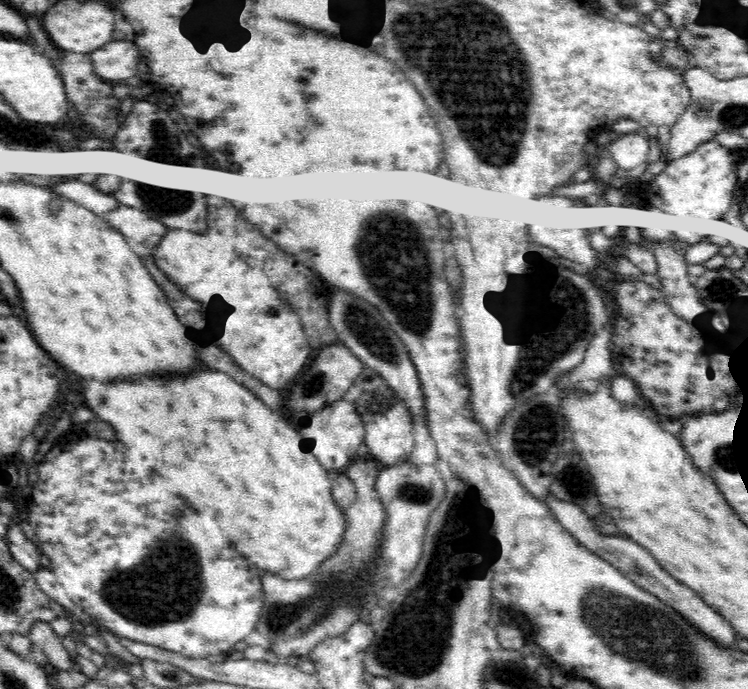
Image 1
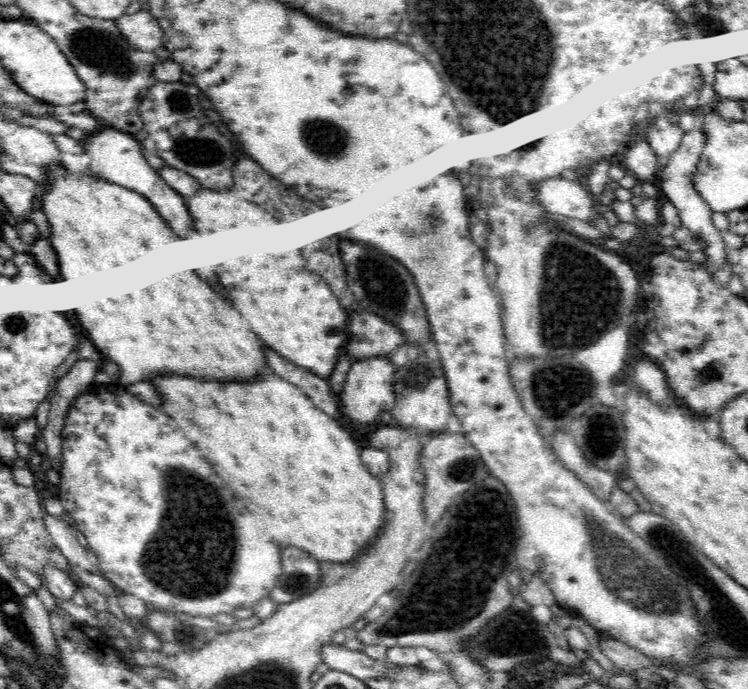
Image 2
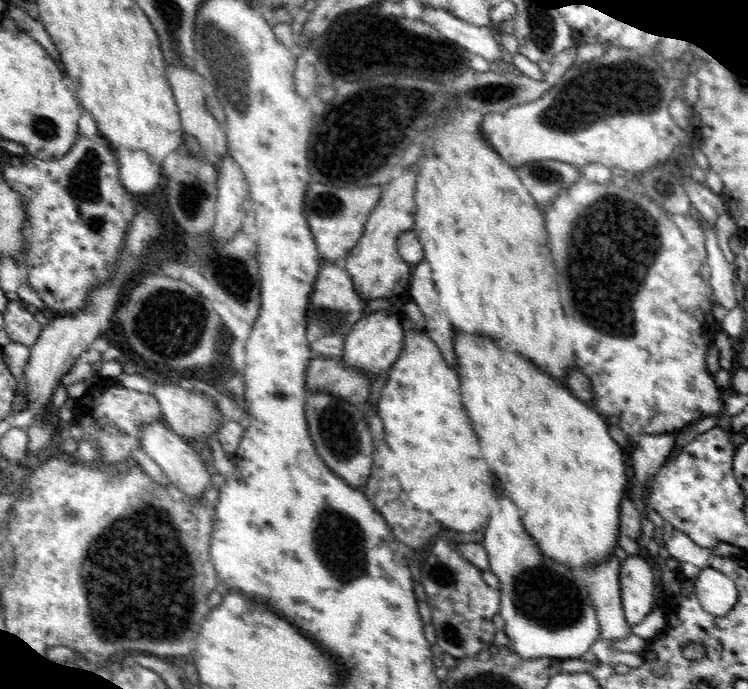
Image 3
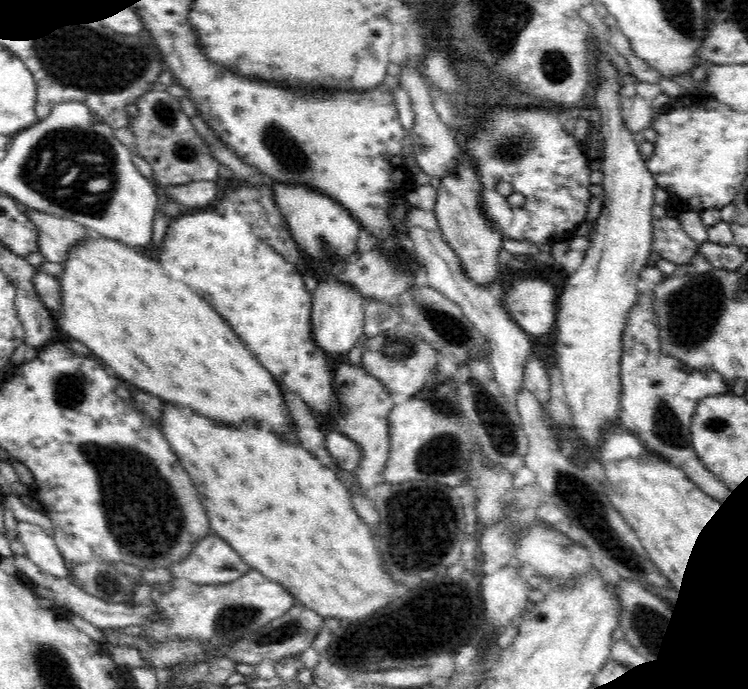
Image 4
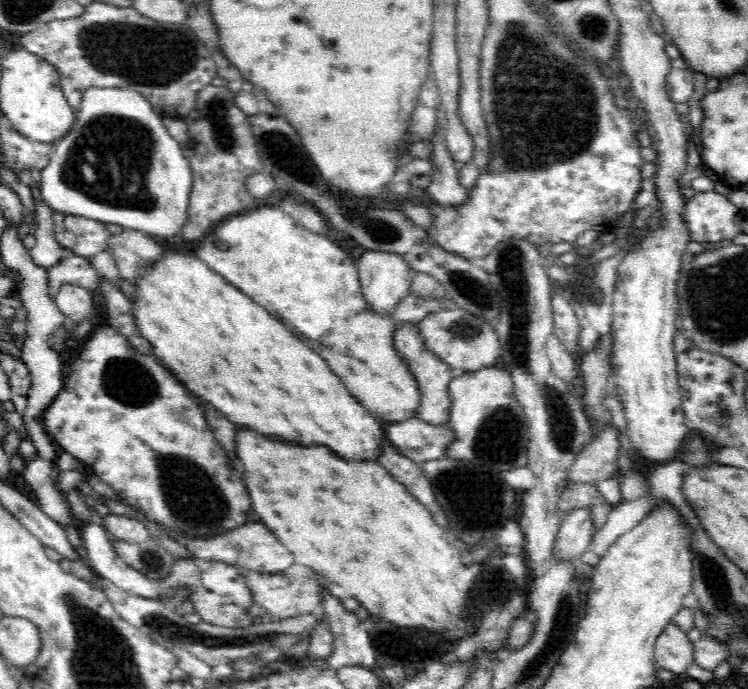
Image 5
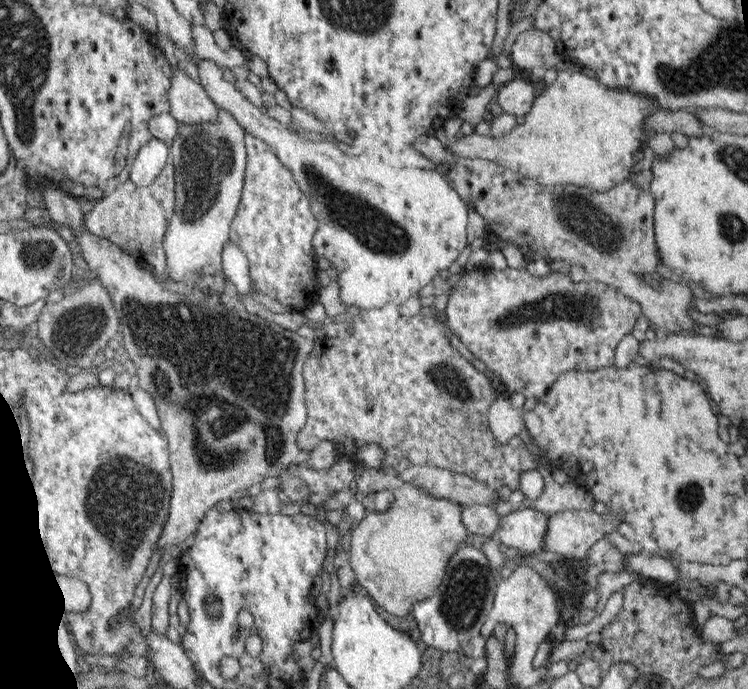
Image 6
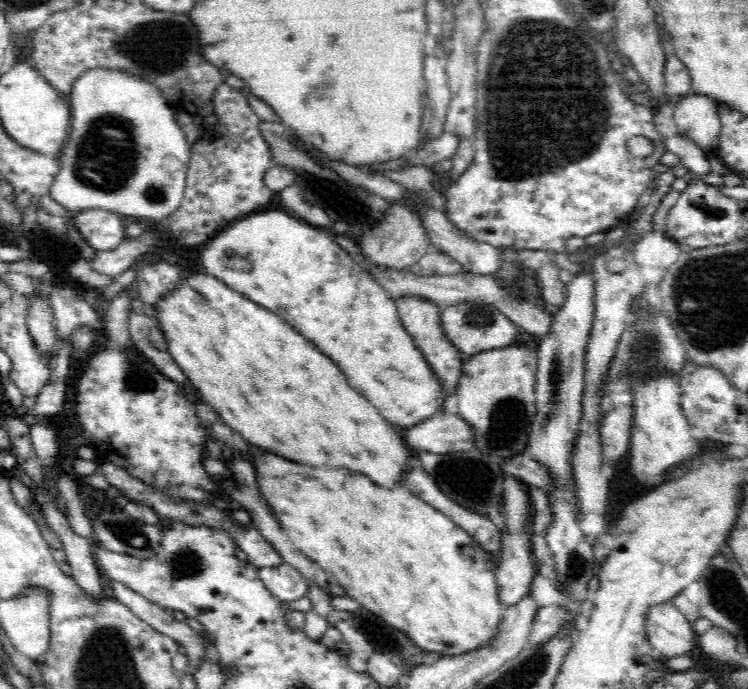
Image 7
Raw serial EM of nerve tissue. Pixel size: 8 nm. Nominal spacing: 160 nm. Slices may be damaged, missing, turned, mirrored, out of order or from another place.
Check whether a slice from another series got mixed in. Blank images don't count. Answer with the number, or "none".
6

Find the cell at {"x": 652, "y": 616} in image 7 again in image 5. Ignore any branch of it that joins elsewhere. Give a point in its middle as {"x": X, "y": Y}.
{"x": 674, "y": 652}

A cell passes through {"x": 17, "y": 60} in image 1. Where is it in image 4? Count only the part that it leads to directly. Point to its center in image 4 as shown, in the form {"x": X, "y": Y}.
{"x": 1, "y": 90}

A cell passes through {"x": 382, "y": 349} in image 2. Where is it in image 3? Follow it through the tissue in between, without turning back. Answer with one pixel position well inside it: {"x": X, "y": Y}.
{"x": 323, "y": 375}

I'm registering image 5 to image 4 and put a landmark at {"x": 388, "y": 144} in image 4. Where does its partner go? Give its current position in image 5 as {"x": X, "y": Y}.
{"x": 428, "y": 135}

